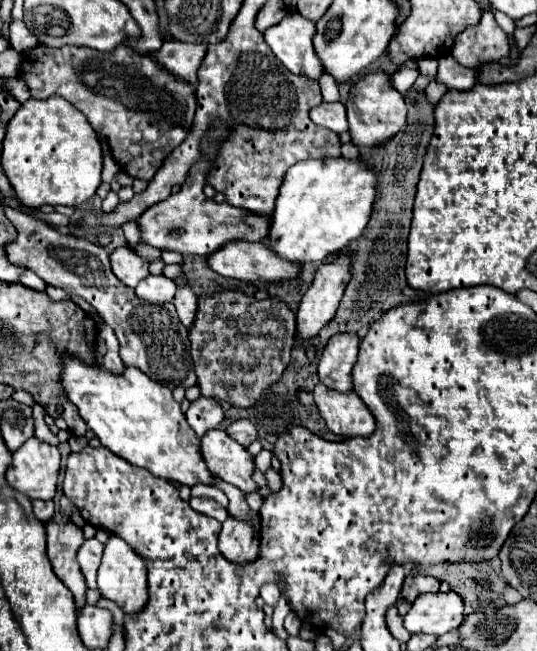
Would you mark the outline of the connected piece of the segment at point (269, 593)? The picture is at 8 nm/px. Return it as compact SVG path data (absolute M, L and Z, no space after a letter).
M268 582L268 584L262 586L260 596L262 596L262 600L264 600L268 606L276 606L276 604L278 604L278 598L280 598L280 590L278 590L278 586L276 586L274 582Z

